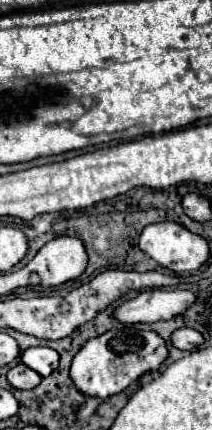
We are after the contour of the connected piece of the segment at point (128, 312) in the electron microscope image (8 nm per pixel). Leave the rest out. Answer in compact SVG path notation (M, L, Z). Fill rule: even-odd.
M153 289L139 293L135 299L125 301L119 309L115 309L115 317L121 323L155 323L169 321L171 317L179 317L187 305L195 301L195 291L167 291Z

